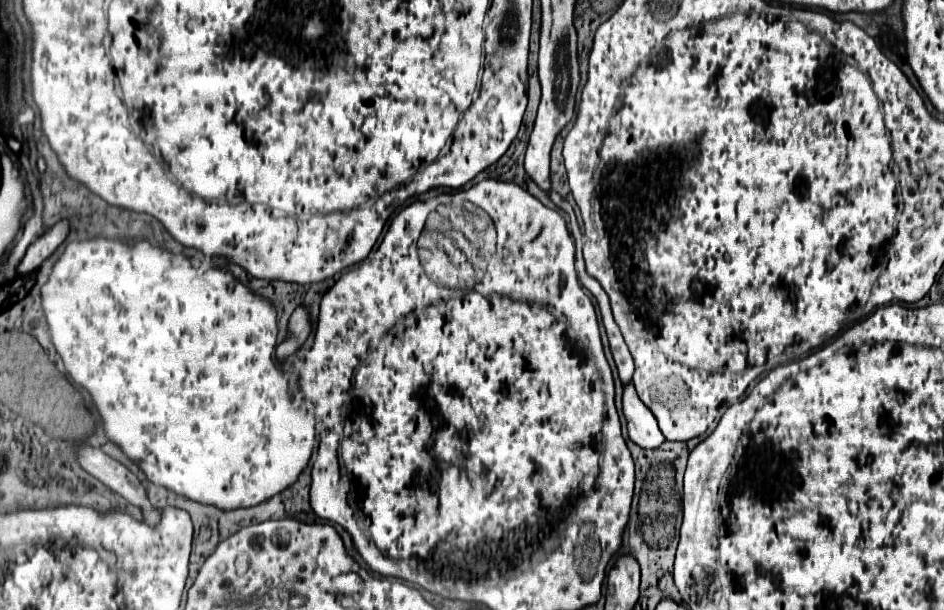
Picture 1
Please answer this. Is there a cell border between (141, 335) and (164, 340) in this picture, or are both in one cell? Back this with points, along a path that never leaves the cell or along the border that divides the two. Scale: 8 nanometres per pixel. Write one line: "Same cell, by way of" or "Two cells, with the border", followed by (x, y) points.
Same cell, by way of (150, 340)

